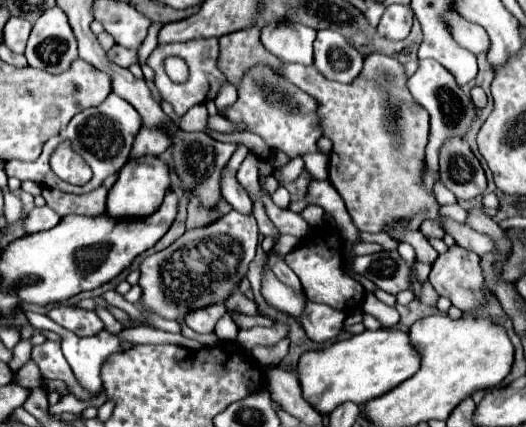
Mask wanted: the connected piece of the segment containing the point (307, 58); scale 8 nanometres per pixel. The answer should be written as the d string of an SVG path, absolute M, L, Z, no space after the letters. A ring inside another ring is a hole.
M271 24L261 30L261 44L283 64L313 64L315 30L303 24Z

